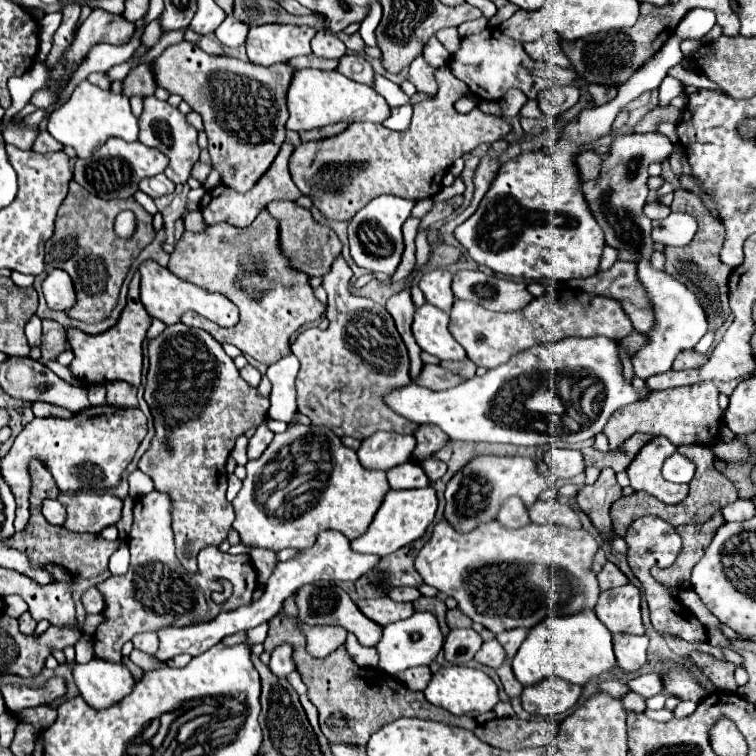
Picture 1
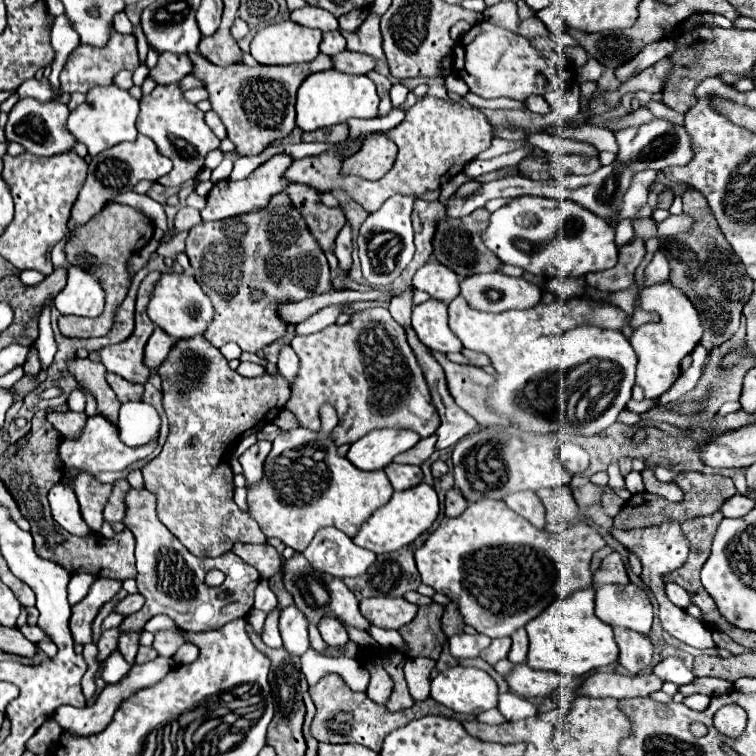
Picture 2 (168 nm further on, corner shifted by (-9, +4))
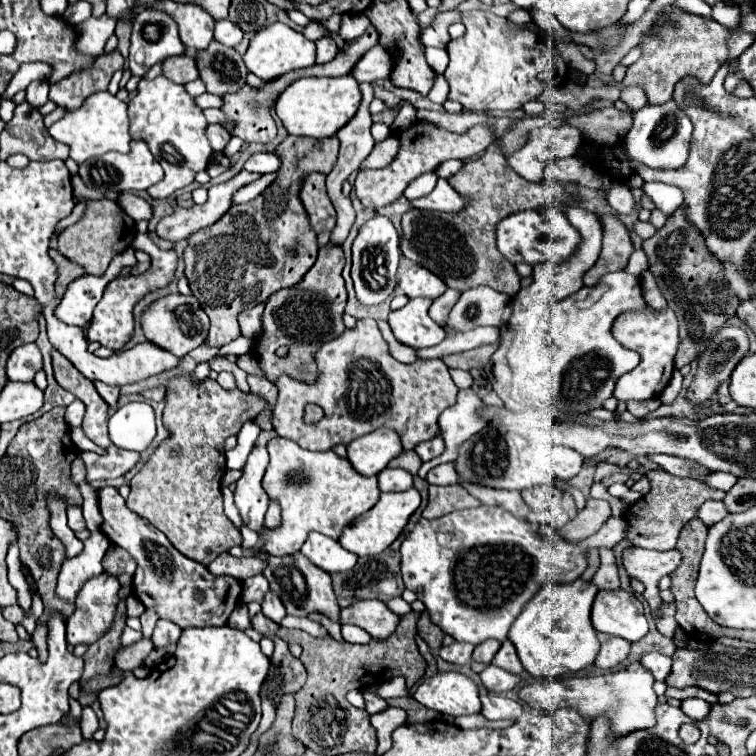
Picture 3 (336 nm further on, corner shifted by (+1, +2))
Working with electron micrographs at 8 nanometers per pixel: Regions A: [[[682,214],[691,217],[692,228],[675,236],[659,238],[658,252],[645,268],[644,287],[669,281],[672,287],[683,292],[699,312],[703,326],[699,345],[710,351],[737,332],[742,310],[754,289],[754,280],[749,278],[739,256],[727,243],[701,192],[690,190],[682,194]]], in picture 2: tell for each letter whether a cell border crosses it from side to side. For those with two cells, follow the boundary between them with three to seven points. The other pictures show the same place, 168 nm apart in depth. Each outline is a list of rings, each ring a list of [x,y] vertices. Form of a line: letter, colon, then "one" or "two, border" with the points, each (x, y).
A: two, border (658, 251), (664, 256), (669, 266), (668, 280)

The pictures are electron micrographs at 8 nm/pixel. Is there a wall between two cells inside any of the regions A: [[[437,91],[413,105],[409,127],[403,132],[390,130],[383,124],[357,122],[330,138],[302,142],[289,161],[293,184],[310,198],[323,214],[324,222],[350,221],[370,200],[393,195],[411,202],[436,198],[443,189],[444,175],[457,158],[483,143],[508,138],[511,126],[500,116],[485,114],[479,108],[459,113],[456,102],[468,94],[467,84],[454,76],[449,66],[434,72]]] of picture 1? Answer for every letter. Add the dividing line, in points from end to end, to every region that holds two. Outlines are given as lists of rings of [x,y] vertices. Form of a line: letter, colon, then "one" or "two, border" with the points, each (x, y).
A: one

